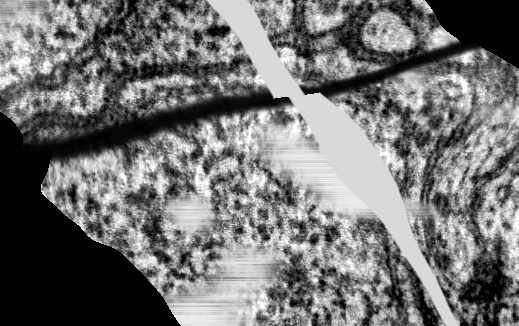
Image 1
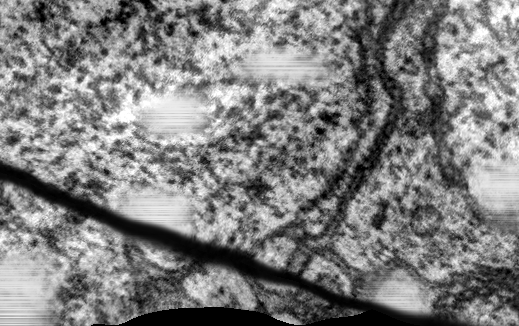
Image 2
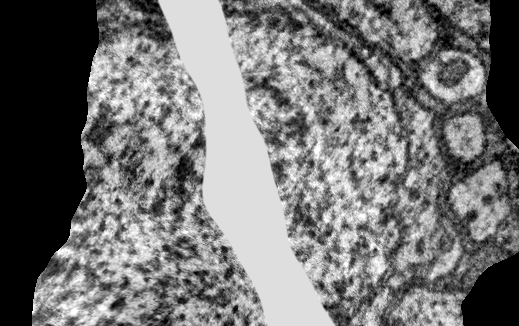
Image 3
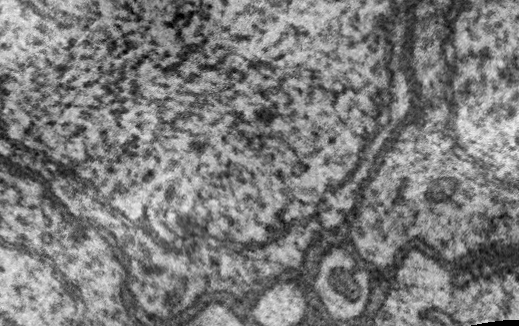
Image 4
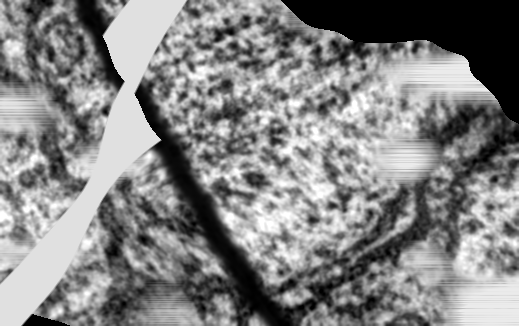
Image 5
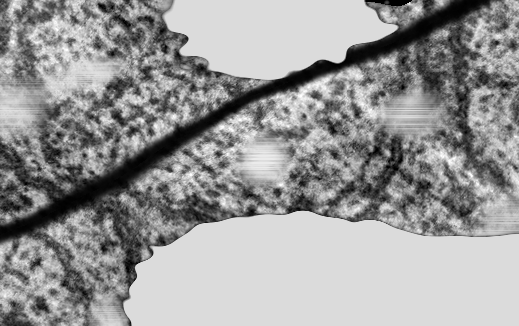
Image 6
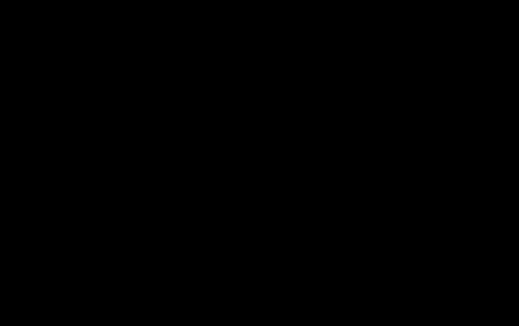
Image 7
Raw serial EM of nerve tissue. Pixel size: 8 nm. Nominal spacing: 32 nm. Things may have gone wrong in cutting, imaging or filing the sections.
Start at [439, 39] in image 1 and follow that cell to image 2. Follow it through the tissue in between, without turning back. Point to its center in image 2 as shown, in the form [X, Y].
[222, 287]

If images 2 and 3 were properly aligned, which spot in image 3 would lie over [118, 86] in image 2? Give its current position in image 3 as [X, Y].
[189, 270]

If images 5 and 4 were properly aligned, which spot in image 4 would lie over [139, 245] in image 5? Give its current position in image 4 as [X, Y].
[143, 277]

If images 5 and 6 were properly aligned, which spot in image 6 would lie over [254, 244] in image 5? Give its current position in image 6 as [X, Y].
[296, 171]

